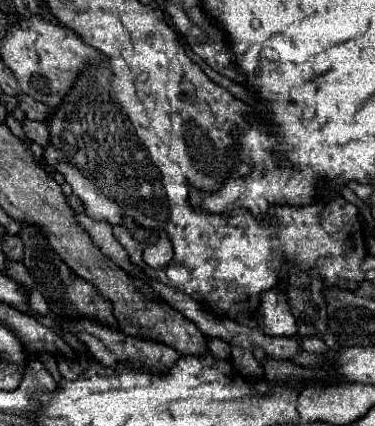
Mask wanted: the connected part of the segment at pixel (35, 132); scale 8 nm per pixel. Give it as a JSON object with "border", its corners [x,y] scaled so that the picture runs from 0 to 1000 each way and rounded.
{"border":[[[67,282],[61,286],[61,300],[72,310],[72,319],[104,338],[109,347],[125,347],[131,338],[131,296],[125,291],[109,291],[109,286],[88,286],[88,282]]]}

